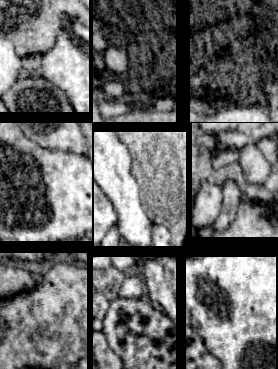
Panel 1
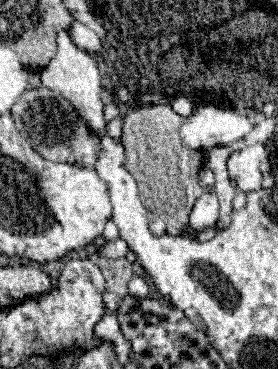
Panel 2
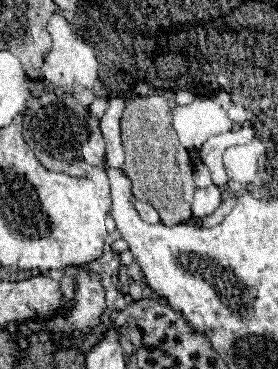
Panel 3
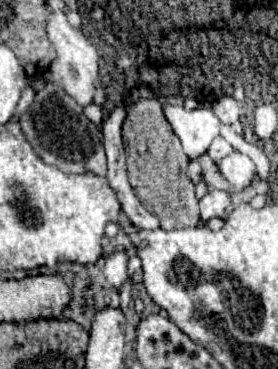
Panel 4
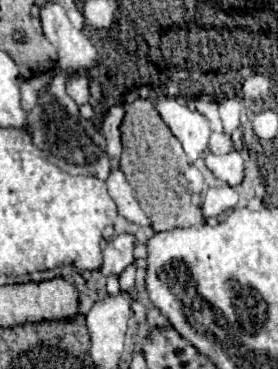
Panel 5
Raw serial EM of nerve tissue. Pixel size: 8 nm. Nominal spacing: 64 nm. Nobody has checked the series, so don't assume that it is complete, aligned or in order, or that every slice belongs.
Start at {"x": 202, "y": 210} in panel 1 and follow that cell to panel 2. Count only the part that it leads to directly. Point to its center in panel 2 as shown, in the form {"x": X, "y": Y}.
{"x": 206, "y": 212}

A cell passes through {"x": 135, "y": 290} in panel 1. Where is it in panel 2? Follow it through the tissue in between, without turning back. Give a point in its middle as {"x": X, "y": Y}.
{"x": 139, "y": 286}

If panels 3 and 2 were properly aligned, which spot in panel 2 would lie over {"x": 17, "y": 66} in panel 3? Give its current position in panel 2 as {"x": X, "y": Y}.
{"x": 14, "y": 59}

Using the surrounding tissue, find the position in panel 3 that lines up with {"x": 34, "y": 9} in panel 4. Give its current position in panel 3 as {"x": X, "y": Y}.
{"x": 31, "y": 2}

